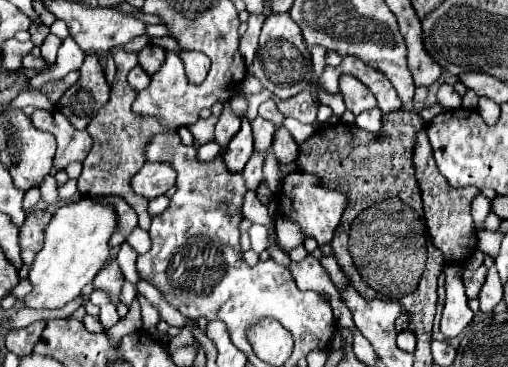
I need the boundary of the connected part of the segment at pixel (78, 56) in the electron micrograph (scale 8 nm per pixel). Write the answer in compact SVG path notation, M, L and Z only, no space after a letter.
M68 36L68 38L62 42L60 50L58 50L58 58L56 58L56 66L54 66L54 70L50 70L50 72L46 74L38 74L38 76L34 76L30 79L30 84L34 88L40 88L48 81L60 80L60 78L64 78L68 72L78 70L78 68L82 66L84 58L86 58L86 52L82 52L82 48L76 46L74 38Z

